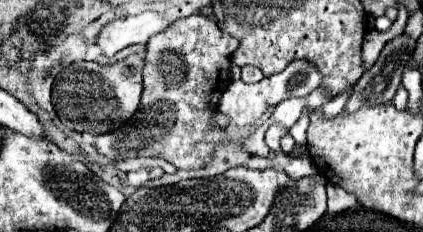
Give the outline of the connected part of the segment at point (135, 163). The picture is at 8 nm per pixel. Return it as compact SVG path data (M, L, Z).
M134 157L127 159L127 162L119 162L119 168L123 168L124 171L132 171L134 169L141 168L154 168L159 167L163 168L163 172L175 172L175 166L173 164L169 164L169 162L165 162L163 158L155 158L155 157Z

